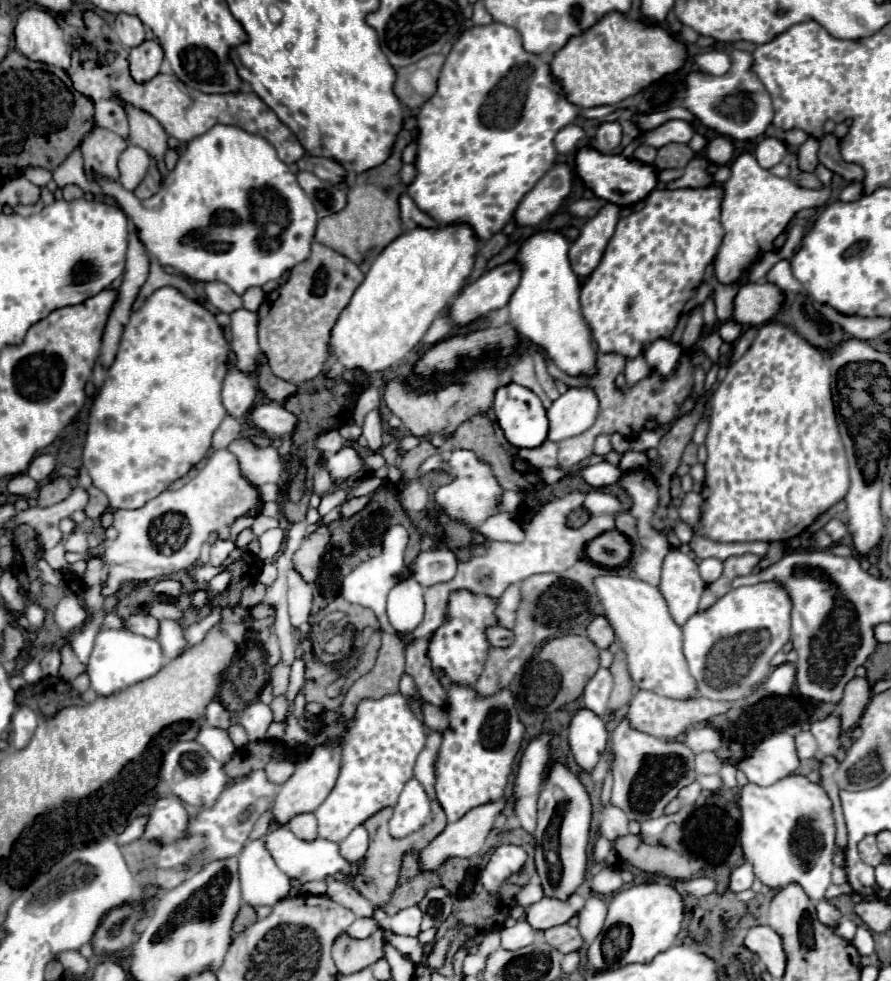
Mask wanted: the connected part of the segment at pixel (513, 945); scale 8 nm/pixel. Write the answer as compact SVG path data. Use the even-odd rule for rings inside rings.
M518 920L514 926L502 930L502 948L508 948L508 950L524 948L532 944L534 938L536 938L536 930L526 920Z

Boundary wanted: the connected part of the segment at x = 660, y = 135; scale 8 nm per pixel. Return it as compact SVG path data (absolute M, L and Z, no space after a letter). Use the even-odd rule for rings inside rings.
M670 120L670 122L658 126L656 130L646 132L642 142L648 144L648 146L654 146L654 148L662 148L662 146L666 146L670 142L688 144L692 136L694 136L694 128L692 128L690 122L686 122L686 120Z

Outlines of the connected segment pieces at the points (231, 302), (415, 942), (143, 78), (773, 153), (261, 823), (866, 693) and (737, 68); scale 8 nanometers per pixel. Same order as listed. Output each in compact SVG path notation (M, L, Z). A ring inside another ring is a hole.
M206 282L204 298L208 304L212 304L214 308L218 308L226 314L230 314L242 306L242 298L236 296L226 284L220 284L220 282Z
M378 924L378 928L382 928L382 932L384 932L384 942L386 942L386 944L394 946L402 956L410 958L414 964L420 964L420 962L422 962L422 958L424 958L424 948L426 948L426 946L424 946L418 938L414 938L414 936L400 936L400 934L392 932L390 928L386 928L386 926L382 926L382 924Z
M146 40L144 44L140 44L140 48L132 48L128 62L130 62L130 76L134 78L134 82L144 84L152 80L160 72L162 58L164 50L154 40Z
M764 138L756 148L756 160L762 168L772 168L786 156L786 144L780 138Z
M272 810L264 812L264 814L262 814L262 816L258 818L258 822L256 822L256 828L252 830L250 838L260 838L260 836L266 836L266 832L268 832L268 826L270 826L270 822L272 822Z
M852 678L846 684L844 698L840 700L840 704L836 708L842 734L846 734L848 730L854 728L854 724L860 720L866 704L870 702L870 698L872 698L872 692L870 692L870 684L866 678Z
M732 50L732 68L724 76L712 76L704 72L690 72L686 78L686 90L682 92L682 104L688 108L704 126L714 128L722 136L736 140L754 140L766 132L772 122L772 102L760 84L758 76L752 72L752 54L742 50Z

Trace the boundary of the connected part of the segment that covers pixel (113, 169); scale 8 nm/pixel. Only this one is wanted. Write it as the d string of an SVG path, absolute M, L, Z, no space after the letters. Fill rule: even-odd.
M94 128L84 138L84 144L80 144L86 174L94 170L108 176L110 180L118 180L118 158L126 150L126 146L128 142L122 136L106 128Z

